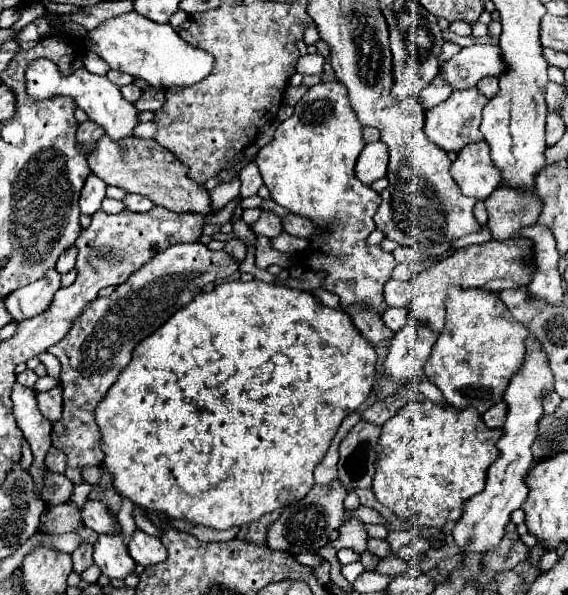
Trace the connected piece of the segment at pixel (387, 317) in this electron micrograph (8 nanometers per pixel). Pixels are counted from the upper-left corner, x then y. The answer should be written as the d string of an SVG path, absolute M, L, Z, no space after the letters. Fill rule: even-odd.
M387 306L385 312L381 314L383 322L393 330L401 330L405 324L407 324L407 316L409 316L409 310L407 308L393 308L393 306Z

